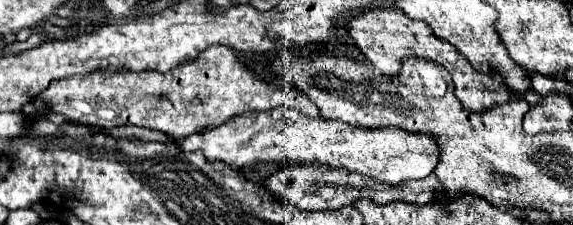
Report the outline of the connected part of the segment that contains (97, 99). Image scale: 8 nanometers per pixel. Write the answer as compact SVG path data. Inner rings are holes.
M211 45L195 61L181 63L181 67L175 67L169 73L95 71L67 79L55 79L55 83L51 83L51 87L47 87L43 95L35 95L35 99L31 99L31 105L37 111L43 111L43 107L47 107L47 111L63 115L67 121L73 123L91 127L99 125L101 129L137 125L163 131L173 139L189 137L203 127L223 125L229 119L249 111L269 111L283 103L289 103L305 115L319 115L315 103L311 103L311 99L299 89L265 83L237 59L233 49L223 45Z

